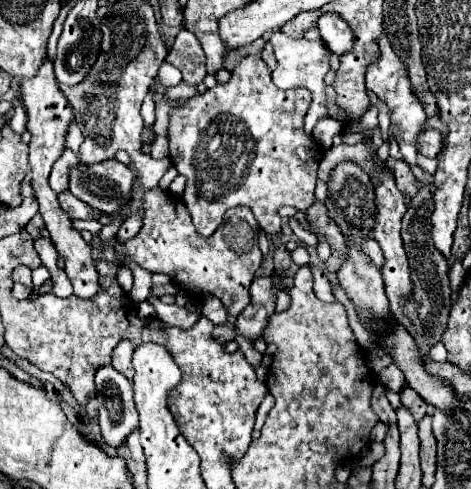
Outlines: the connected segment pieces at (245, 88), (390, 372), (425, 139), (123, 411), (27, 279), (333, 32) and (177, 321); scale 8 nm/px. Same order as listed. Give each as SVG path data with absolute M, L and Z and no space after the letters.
M257 56L243 58L227 84L217 84L203 94L179 100L179 106L171 110L169 152L177 172L187 178L183 202L201 236L211 236L221 224L223 214L239 204L245 204L253 210L259 226L267 234L281 232L281 206L295 206L299 212L307 212L307 208L315 204L317 168L323 154L313 136L303 130L309 104L309 90L279 90L271 80L271 72L267 70L265 62Z
M389 364L385 370L381 370L379 382L383 386L391 388L393 392L399 392L403 388L403 384L405 384L405 376L403 376L403 372L399 368L395 368L395 364Z
M429 128L429 132L421 132L417 142L419 142L423 156L427 156L427 158L437 158L445 148L445 136L433 128Z
M107 364L97 368L95 386L103 440L111 446L117 446L139 424L133 404L133 382Z
M17 266L11 274L13 282L21 282L25 288L33 288L33 280L31 280L31 270L27 266Z
M327 12L317 20L317 28L321 32L323 42L327 44L327 48L335 54L335 56L343 56L347 52L353 50L353 40L355 34L351 30L351 26L337 16L335 12Z
M153 297L150 303L156 309L156 317L169 326L187 330L187 328L193 328L193 324L199 320L199 316L193 312L187 312L187 308L181 308L177 304L164 304L158 297Z

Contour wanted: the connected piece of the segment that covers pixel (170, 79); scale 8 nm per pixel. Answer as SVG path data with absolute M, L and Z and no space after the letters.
M165 62L165 64L159 68L157 84L163 84L165 88L169 88L169 86L177 86L179 82L181 82L181 70Z

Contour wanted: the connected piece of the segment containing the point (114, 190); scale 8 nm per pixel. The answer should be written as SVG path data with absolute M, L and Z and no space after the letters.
M107 160L93 166L77 164L69 178L69 192L79 200L87 202L95 210L101 210L105 214L117 214L123 212L129 204L129 198L133 198L133 184L135 184L135 174L129 166L121 164L119 160Z

